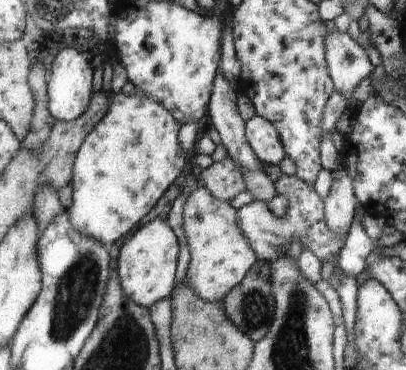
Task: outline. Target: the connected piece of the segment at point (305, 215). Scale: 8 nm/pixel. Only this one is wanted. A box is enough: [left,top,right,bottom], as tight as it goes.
[238,174,344,267]

